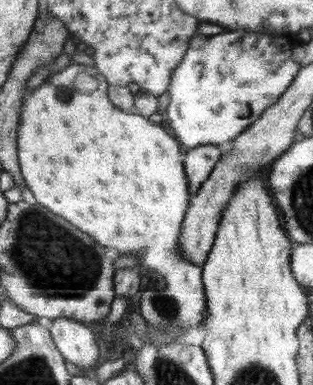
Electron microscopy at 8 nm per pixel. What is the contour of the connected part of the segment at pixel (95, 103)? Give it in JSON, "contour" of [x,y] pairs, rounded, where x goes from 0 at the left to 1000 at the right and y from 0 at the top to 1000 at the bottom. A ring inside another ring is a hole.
{"contour":[[[230,164],[217,177],[208,177],[204,182],[195,182],[192,187],[160,192],[153,205],[141,210],[137,218],[131,218],[125,226],[115,226],[112,234],[99,244],[86,244],[73,255],[73,275],[67,281],[64,294],[64,338],[58,338],[58,356],[54,356],[54,405],[58,405],[58,426],[67,447],[67,457],[77,465],[77,473],[83,475],[83,488],[96,494],[96,501],[105,509],[115,509],[115,525],[121,530],[134,530],[141,540],[153,540],[160,551],[173,551],[173,556],[185,556],[185,561],[198,561],[204,571],[217,571],[217,577],[230,577],[243,592],[256,592],[262,603],[275,603],[275,608],[288,608],[313,634],[326,634],[326,639],[345,639],[345,644],[364,644],[364,649],[383,649],[383,655],[396,655],[396,660],[428,660],[435,691],[444,696],[447,712],[457,719],[450,709],[447,691],[463,691],[466,701],[476,709],[492,712],[502,722],[521,722],[530,730],[530,738],[524,738],[524,748],[511,753],[511,748],[473,748],[470,753],[457,756],[454,774],[447,777],[447,797],[444,797],[444,813],[454,818],[454,826],[476,842],[476,847],[489,847],[492,852],[521,852],[521,857],[534,857],[540,868],[553,868],[559,878],[569,878],[569,883],[578,883],[581,875],[594,873],[607,857],[617,852],[626,852],[639,839],[655,831],[661,818],[661,790],[658,790],[658,766],[655,766],[655,748],[649,740],[649,709],[645,696],[607,683],[601,673],[594,673],[585,660],[578,660],[578,644],[572,644],[572,629],[565,626],[572,621],[572,608],[578,600],[578,587],[588,571],[588,564],[594,561],[594,551],[601,548],[601,535],[607,532],[607,496],[601,496],[601,475],[597,475],[597,460],[594,447],[588,439],[588,405],[581,405],[581,395],[575,395],[575,374],[565,369],[562,356],[543,353],[524,332],[518,332],[514,325],[502,325],[489,319],[486,314],[476,314],[476,309],[460,306],[457,301],[447,301],[444,296],[435,296],[431,291],[409,294],[396,291],[393,286],[383,286],[380,281],[371,281],[361,273],[361,265],[348,257],[342,229],[348,226],[348,218],[342,216],[342,208],[335,205],[335,197],[329,192],[319,192],[310,184],[310,177],[294,169],[265,169],[265,166],[246,166]],[[262,187],[275,187],[275,192],[288,192],[288,197],[297,197],[313,210],[313,229],[304,236],[294,236],[294,242],[268,242],[243,231],[243,223],[236,221],[236,203],[249,197],[249,192],[262,192]]]}

